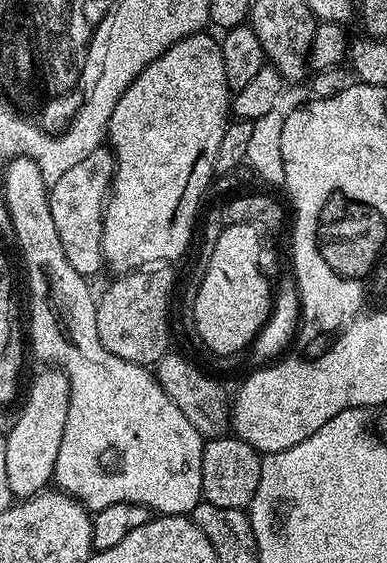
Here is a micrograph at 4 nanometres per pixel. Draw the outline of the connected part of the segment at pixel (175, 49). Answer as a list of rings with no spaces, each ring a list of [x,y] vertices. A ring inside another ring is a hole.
[[[198,32],[176,42],[167,52],[163,52],[119,96],[119,104],[115,104],[115,112],[111,112],[109,129],[107,131],[107,146],[113,151],[113,184],[105,203],[103,218],[103,240],[101,241],[101,257],[104,265],[114,271],[114,275],[128,274],[134,270],[143,270],[154,264],[169,264],[172,258],[177,258],[189,246],[193,238],[193,221],[197,218],[197,209],[201,206],[201,197],[209,186],[209,181],[215,178],[215,156],[219,152],[219,140],[223,140],[223,132],[231,118],[231,91],[227,84],[227,76],[223,72],[223,56],[221,43],[216,37],[212,38],[209,32]]]

